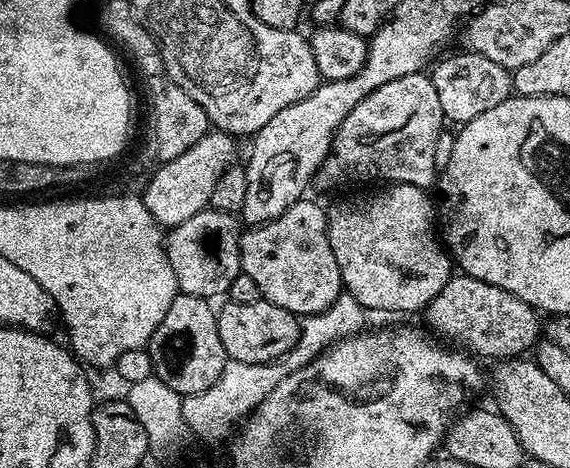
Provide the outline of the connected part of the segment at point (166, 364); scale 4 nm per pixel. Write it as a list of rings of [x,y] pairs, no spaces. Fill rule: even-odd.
[[[183,292],[177,293],[170,308],[166,308],[166,316],[162,316],[162,324],[154,328],[152,338],[148,341],[146,349],[152,361],[153,375],[181,396],[206,392],[206,388],[213,386],[222,376],[222,368],[230,361],[226,348],[222,348],[222,340],[218,337],[217,311],[214,306],[212,310],[212,306],[213,303],[207,298]]]

